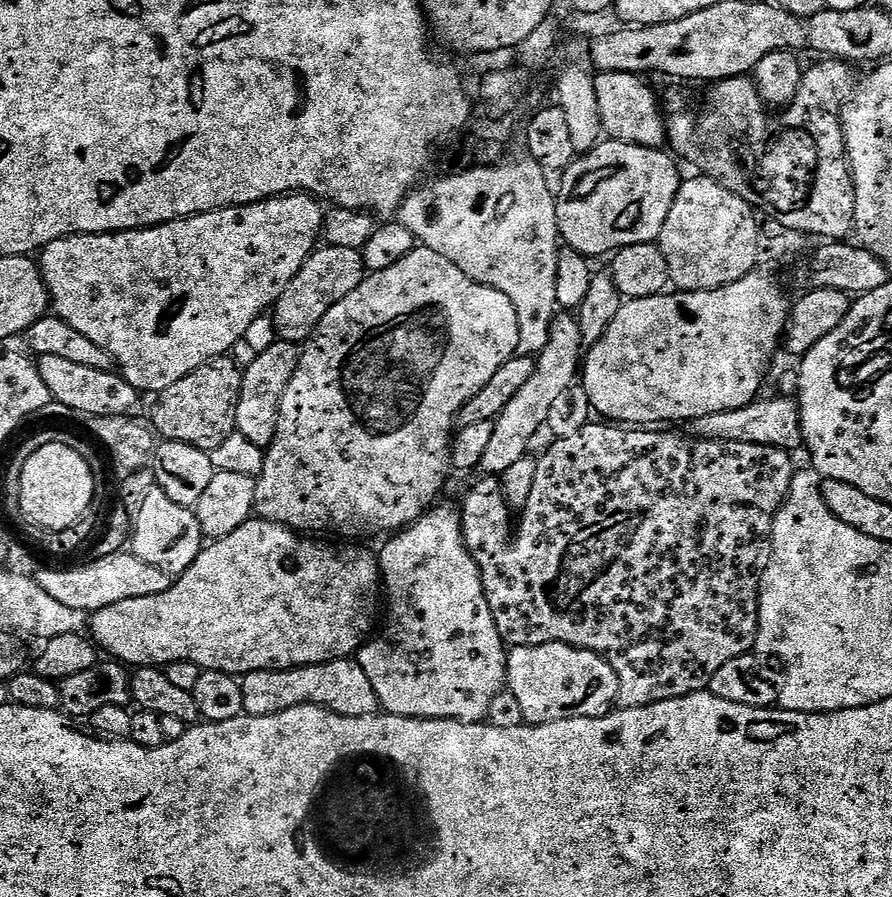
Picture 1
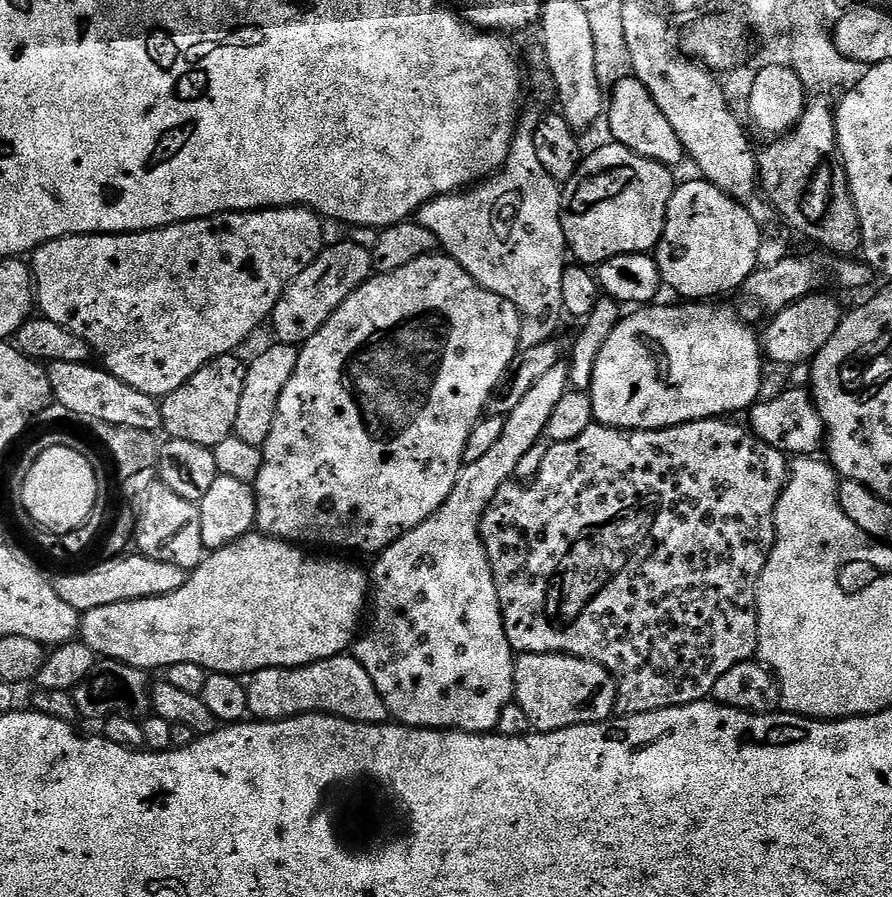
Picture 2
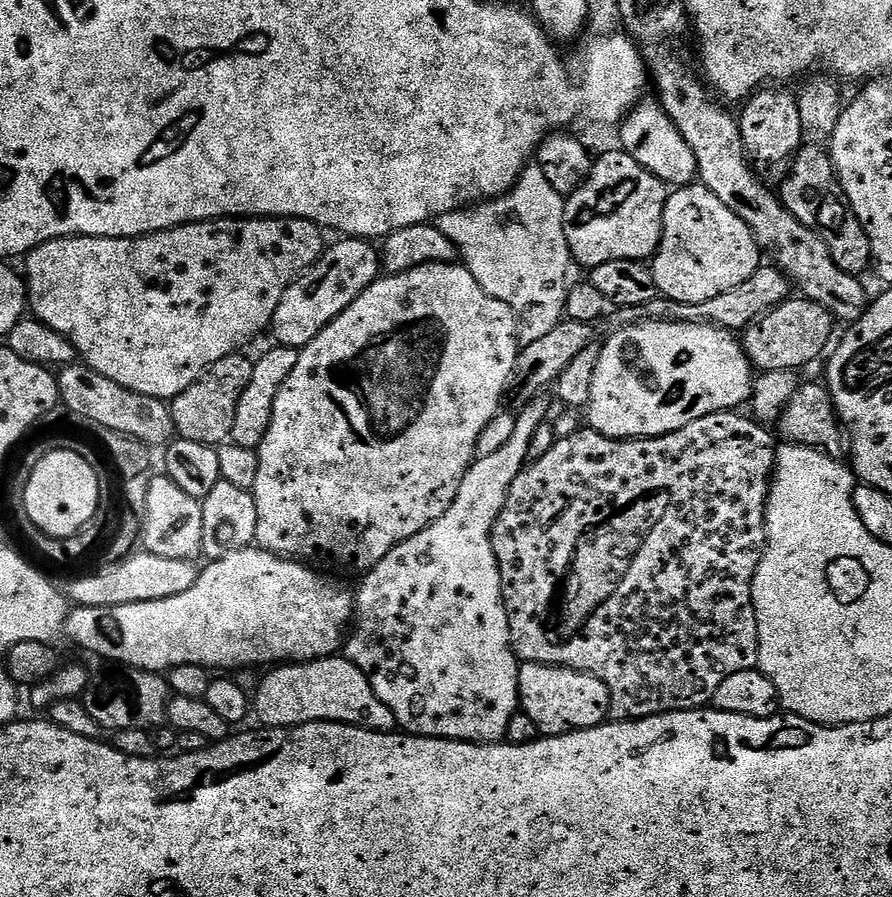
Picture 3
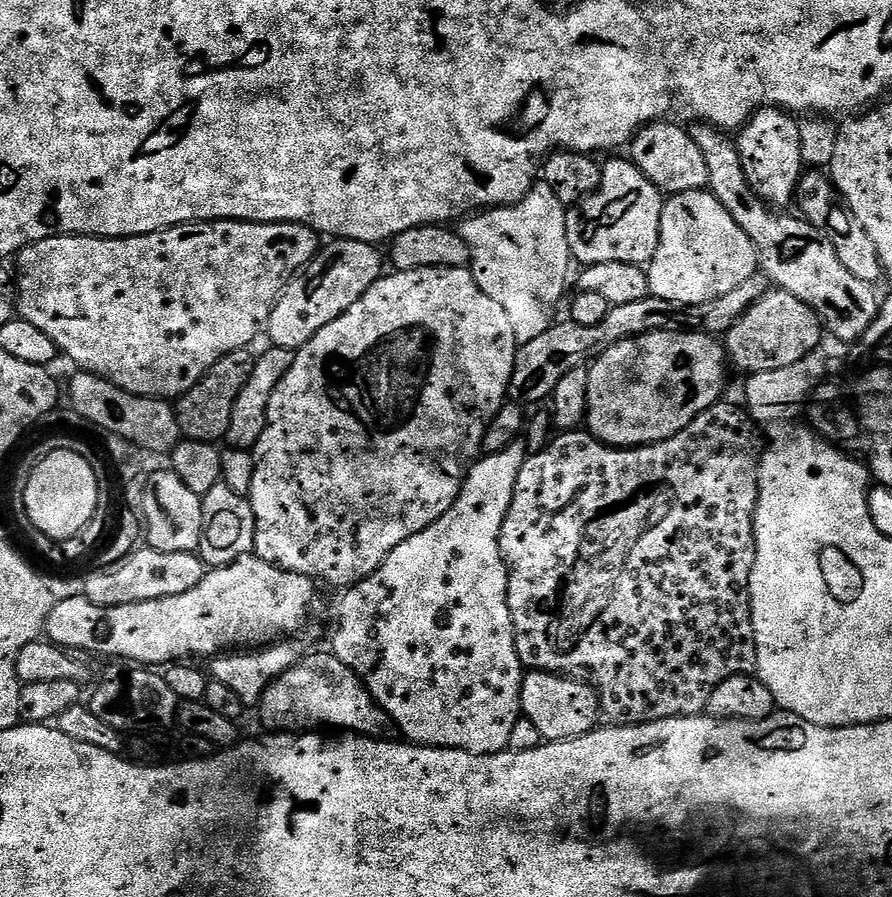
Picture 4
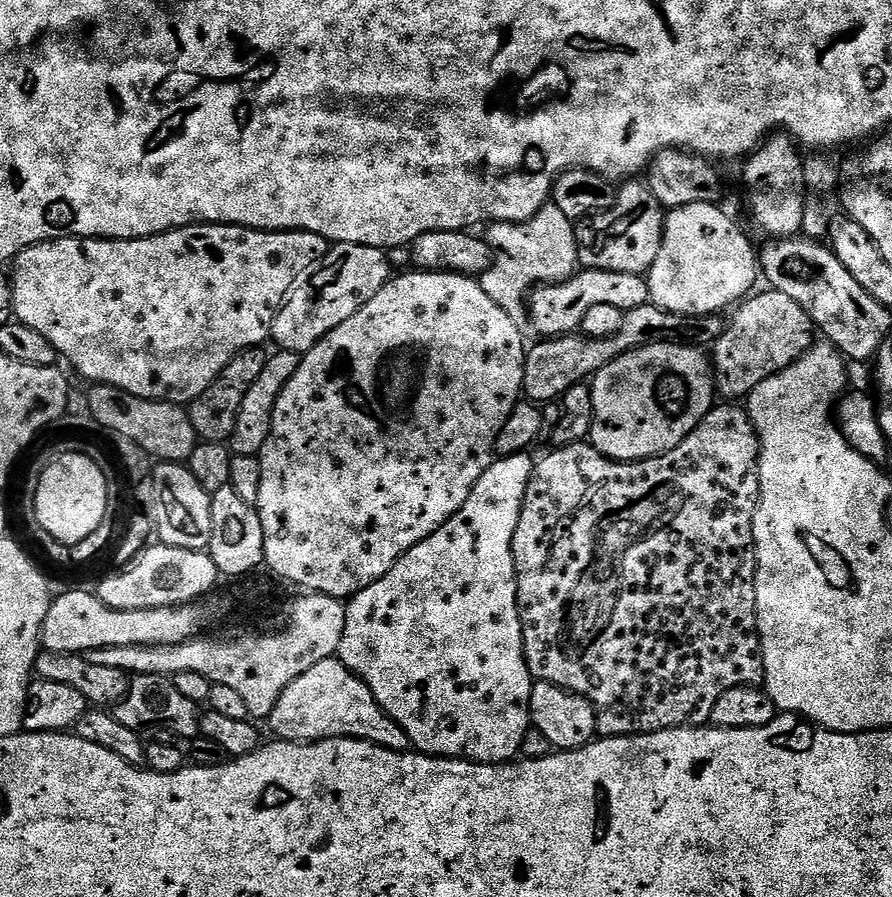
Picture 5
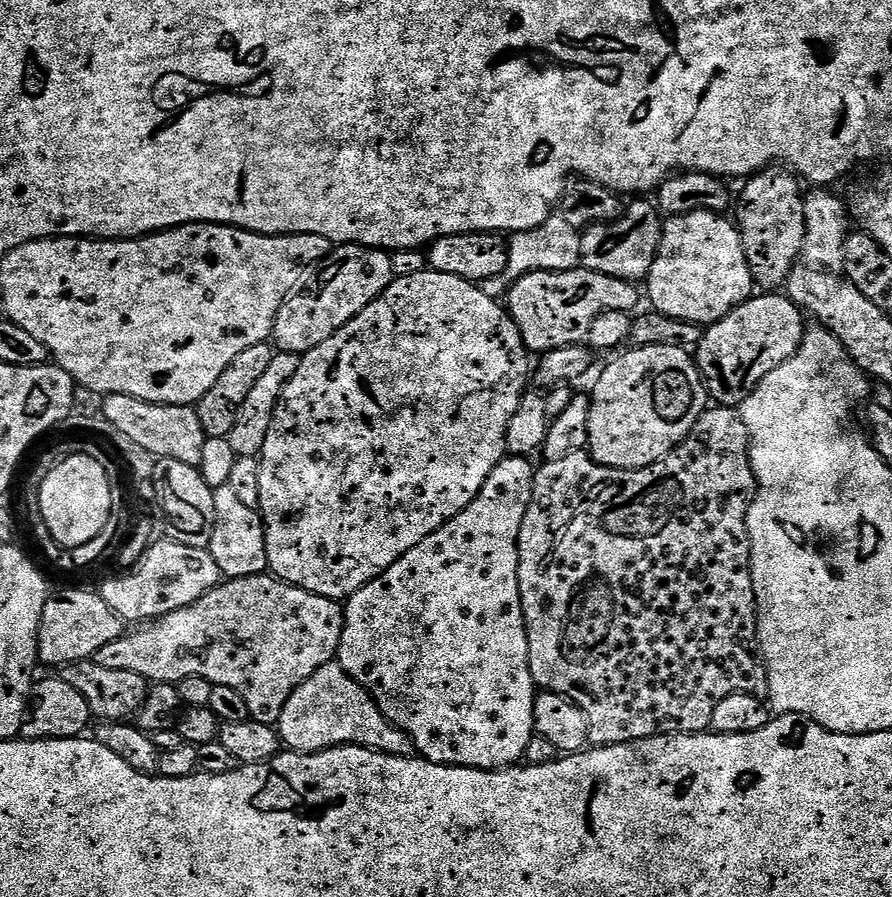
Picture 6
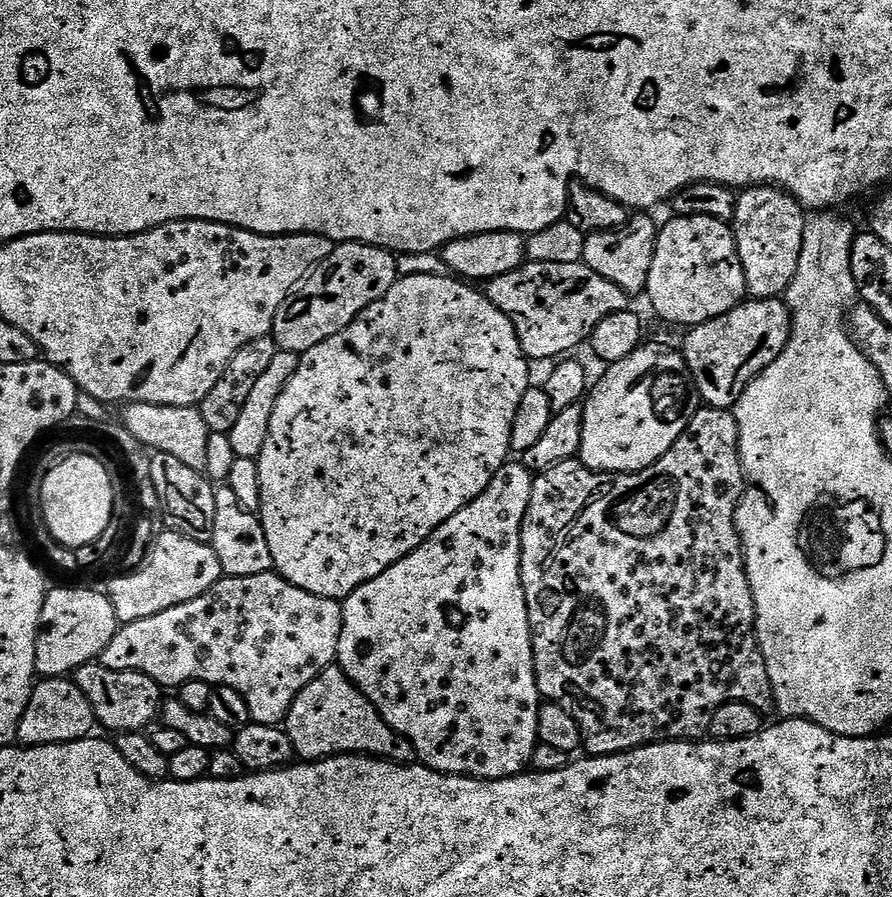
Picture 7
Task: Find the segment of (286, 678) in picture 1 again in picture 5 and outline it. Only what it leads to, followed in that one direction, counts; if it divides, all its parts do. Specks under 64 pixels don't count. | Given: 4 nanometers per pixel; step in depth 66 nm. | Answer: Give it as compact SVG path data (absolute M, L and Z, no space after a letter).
M339 658L323 660L316 666L310 666L304 674L298 674L286 690L278 698L274 710L266 721L267 727L272 727L272 736L281 740L295 740L297 742L311 742L313 740L368 740L371 744L377 744L380 748L389 748L395 752L407 752L410 741L406 730L394 722L384 712L384 707L374 698L374 694L355 676Z

